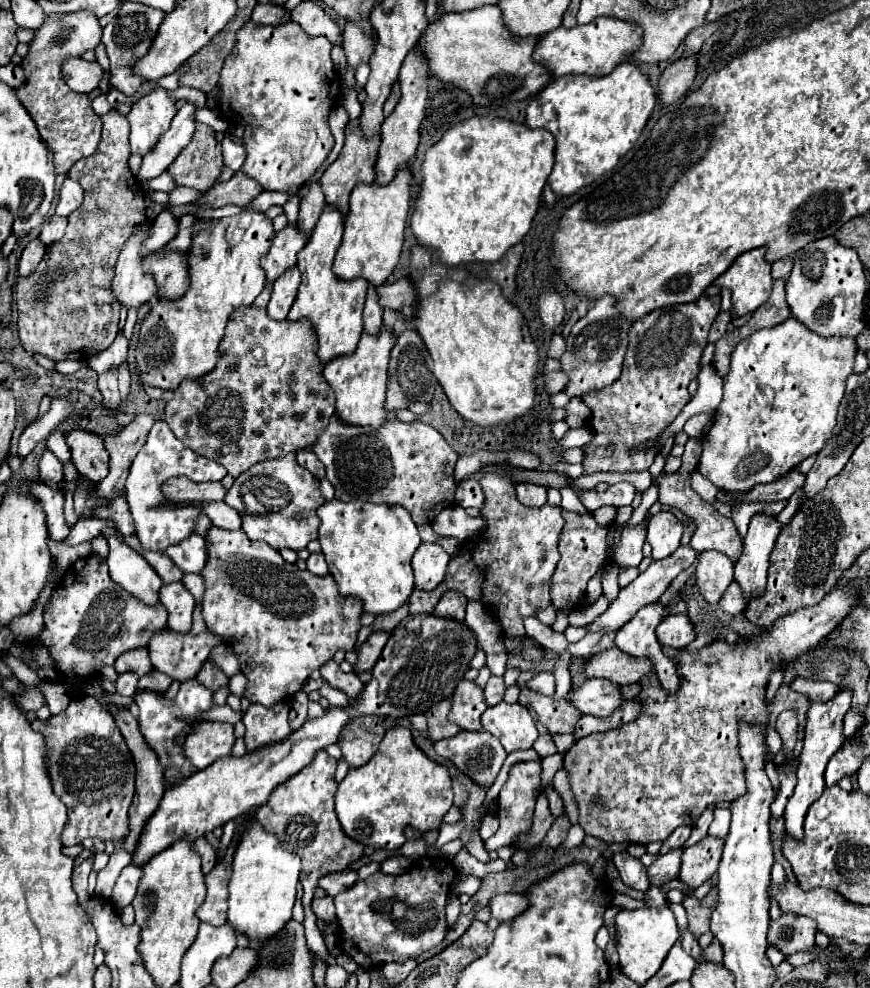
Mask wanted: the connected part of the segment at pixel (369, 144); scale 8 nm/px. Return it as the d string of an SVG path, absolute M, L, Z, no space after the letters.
M358 120L350 122L346 126L346 142L344 142L344 148L338 156L338 160L334 164L330 164L330 168L324 172L320 184L322 184L322 192L326 196L326 204L332 204L340 210L340 214L346 218L348 214L348 198L350 198L350 192L354 190L356 184L372 184L376 180L376 172L374 172L374 164L376 164L376 156L378 156L378 146L380 146L380 140L376 138L364 138L360 134L360 128L358 128Z

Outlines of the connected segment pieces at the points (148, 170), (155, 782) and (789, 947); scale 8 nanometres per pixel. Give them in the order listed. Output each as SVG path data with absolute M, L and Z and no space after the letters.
M188 102L178 110L170 130L164 132L162 140L158 140L158 144L154 146L154 152L148 152L146 156L142 156L138 180L144 182L160 176L176 160L176 156L182 152L182 148L190 142L194 134L194 124L196 124L194 110L196 106L192 102Z
M108 706L108 710L114 714L114 720L132 752L134 764L136 764L136 794L134 794L134 802L130 806L130 834L124 840L124 848L134 854L134 848L138 844L138 834L142 832L142 826L148 822L150 814L154 814L154 810L158 808L162 794L164 794L164 768L158 764L158 756L154 756L154 752L150 752L150 746L146 744L144 736L140 734L138 728L138 720L128 712L128 710L120 710L120 706Z
M782 914L778 920L772 920L768 930L768 942L776 946L784 956L810 950L814 946L814 936L814 920L794 914Z

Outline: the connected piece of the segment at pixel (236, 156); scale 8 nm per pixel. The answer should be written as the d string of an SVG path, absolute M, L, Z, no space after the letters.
M226 132L226 138L224 138L224 142L222 142L222 152L224 152L224 164L226 164L228 168L232 168L234 172L238 172L238 170L242 168L244 160L246 160L246 150L244 150L244 146L234 144L234 142L230 140L230 134Z

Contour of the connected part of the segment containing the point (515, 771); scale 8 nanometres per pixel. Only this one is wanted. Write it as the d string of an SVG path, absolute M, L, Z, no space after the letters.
M532 760L532 762L518 762L510 768L510 774L508 774L508 780L506 784L502 786L500 790L500 796L498 796L498 806L496 806L496 816L500 820L500 828L496 832L496 836L492 836L488 842L486 842L486 850L496 850L496 848L502 848L502 846L510 846L512 840L522 834L522 832L528 832L530 826L532 826L532 816L534 816L534 804L536 804L536 798L540 794L540 772L542 772L542 766L540 766L540 760Z

